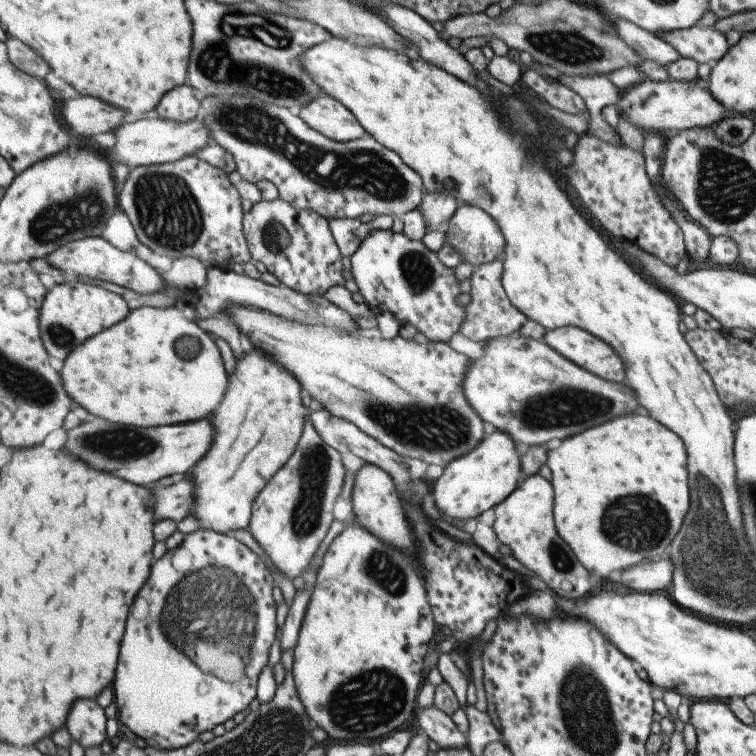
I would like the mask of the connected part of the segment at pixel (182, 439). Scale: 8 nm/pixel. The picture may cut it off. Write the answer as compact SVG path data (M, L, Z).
M95 418L93 422L81 424L67 432L65 450L91 462L97 470L113 470L119 478L133 482L135 486L149 487L167 476L185 476L191 466L209 450L211 446L211 422L201 418L187 424L159 426L159 428L133 428L119 426Z

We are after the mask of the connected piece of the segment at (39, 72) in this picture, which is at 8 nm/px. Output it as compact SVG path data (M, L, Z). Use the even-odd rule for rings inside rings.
M7 37L4 44L9 62L19 71L37 79L43 78L49 72L49 66L45 66L45 62L39 60L39 56L29 46L13 37Z

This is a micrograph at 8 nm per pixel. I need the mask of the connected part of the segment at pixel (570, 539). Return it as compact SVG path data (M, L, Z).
M623 414L617 418L611 418L611 422L607 420L605 424L597 424L591 430L579 432L572 435L567 440L561 440L559 446L553 450L546 451L546 464L551 471L551 487L553 492L552 518L553 526L557 535L565 542L565 545L575 554L575 558L579 560L579 564L589 572L589 575L601 576L605 580L605 576L609 576L613 570L622 571L625 568L639 565L643 561L659 561L663 557L665 548L669 548L673 536L679 532L681 522L685 518L687 506L689 506L689 494L687 494L687 470L685 470L685 448L681 444L681 440L671 434L671 430L663 428L659 422L655 422L651 416L647 414Z

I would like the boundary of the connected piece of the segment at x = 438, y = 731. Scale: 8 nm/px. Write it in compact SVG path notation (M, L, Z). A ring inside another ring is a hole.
M435 706L429 708L415 708L417 728L441 750L449 748L465 748L466 736L457 730L455 724L447 714L437 710Z

